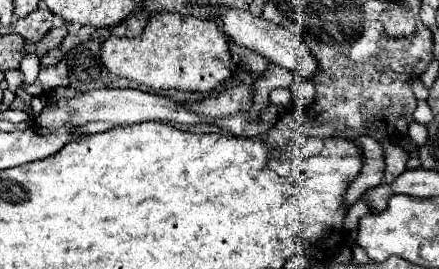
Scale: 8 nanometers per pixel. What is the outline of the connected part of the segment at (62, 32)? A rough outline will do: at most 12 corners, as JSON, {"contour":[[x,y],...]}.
{"contour":[[66,25],[50,29],[38,45],[30,45],[26,53],[38,57],[56,49],[66,37]]}

